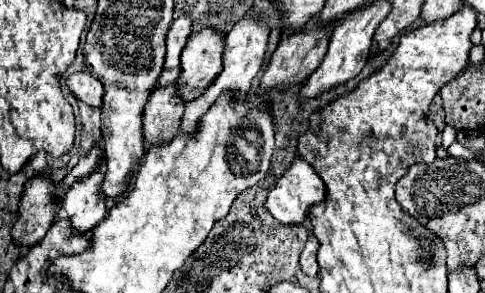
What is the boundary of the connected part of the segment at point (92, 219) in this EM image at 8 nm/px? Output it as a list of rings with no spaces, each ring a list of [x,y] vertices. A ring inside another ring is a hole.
[[[96,169],[88,179],[72,185],[62,201],[62,209],[78,233],[88,233],[106,217],[106,197],[102,195],[102,169]]]

